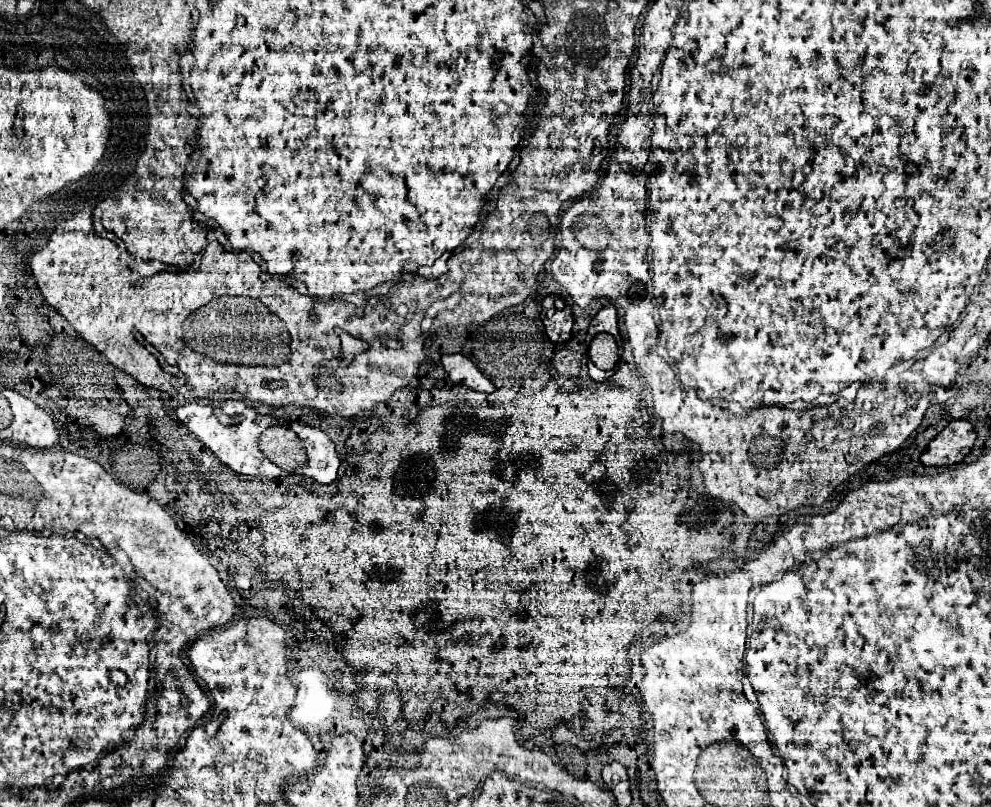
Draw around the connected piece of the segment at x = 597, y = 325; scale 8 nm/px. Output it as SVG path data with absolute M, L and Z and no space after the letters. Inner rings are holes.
M611 304L603 306L603 308L595 314L595 318L591 320L591 326L589 326L589 330L587 330L589 338L593 338L593 336L599 334L599 332L607 332L607 334L611 334L611 336L615 336L615 338L619 340L617 312L615 312L615 308L613 308Z

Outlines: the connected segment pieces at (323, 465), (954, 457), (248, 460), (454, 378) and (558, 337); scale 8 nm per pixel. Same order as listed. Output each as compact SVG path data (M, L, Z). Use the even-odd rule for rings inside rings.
M291 422L289 426L301 438L301 444L303 444L305 454L307 454L307 464L293 471L282 470L281 476L294 473L303 474L317 480L319 484L331 484L335 478L338 478L338 470L341 464L333 440L325 432L311 428L311 426L305 426L301 422Z
M951 420L921 454L925 466L953 466L963 462L975 442L975 430L967 420Z
M223 400L215 406L191 402L191 404L183 404L175 408L175 416L189 432L197 436L197 440L209 446L219 460L234 472L251 476L257 476L257 472L261 472L261 476L265 476L266 470L269 474L268 469L271 470L271 465L269 465L271 463L267 463L267 458L261 456L261 450L259 450L259 436L269 426L277 424L275 420L269 420L269 416L259 414L255 408L247 406L241 400Z
M443 354L441 364L453 384L463 384L471 390L479 390L487 394L495 390L491 380L463 354Z
M555 298L549 308L545 306L545 312L541 318L545 324L545 332L553 344L565 344L571 338L573 314L571 314L571 308L565 306L559 298Z

